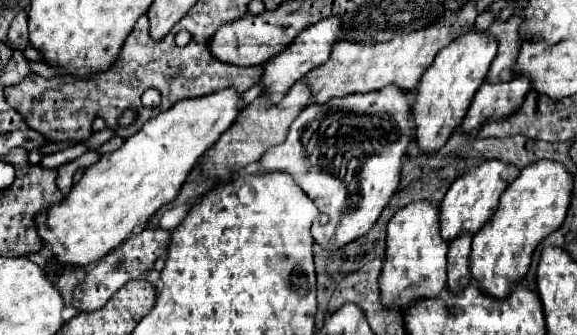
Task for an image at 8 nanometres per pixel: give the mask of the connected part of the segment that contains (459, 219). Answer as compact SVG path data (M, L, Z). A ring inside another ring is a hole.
M483 161L477 169L469 169L465 175L461 175L445 193L445 199L439 207L439 231L445 241L453 241L463 233L477 233L495 213L499 205L499 197L505 191L505 181L501 179L501 173L509 165L503 161Z

